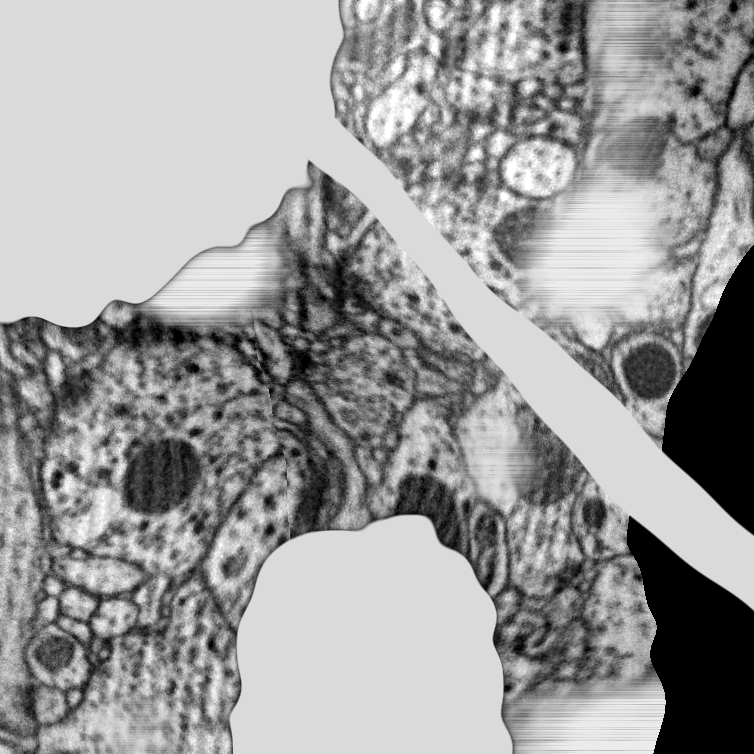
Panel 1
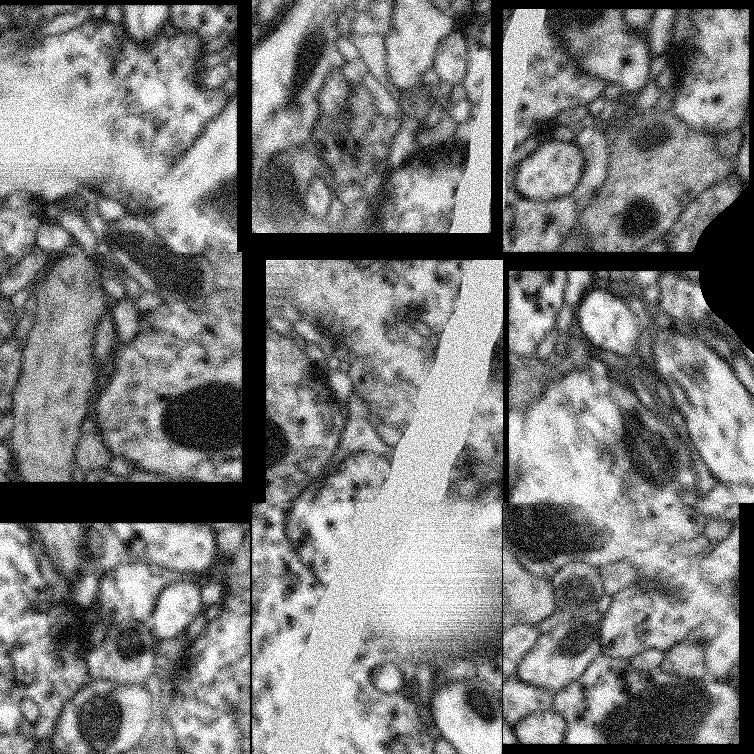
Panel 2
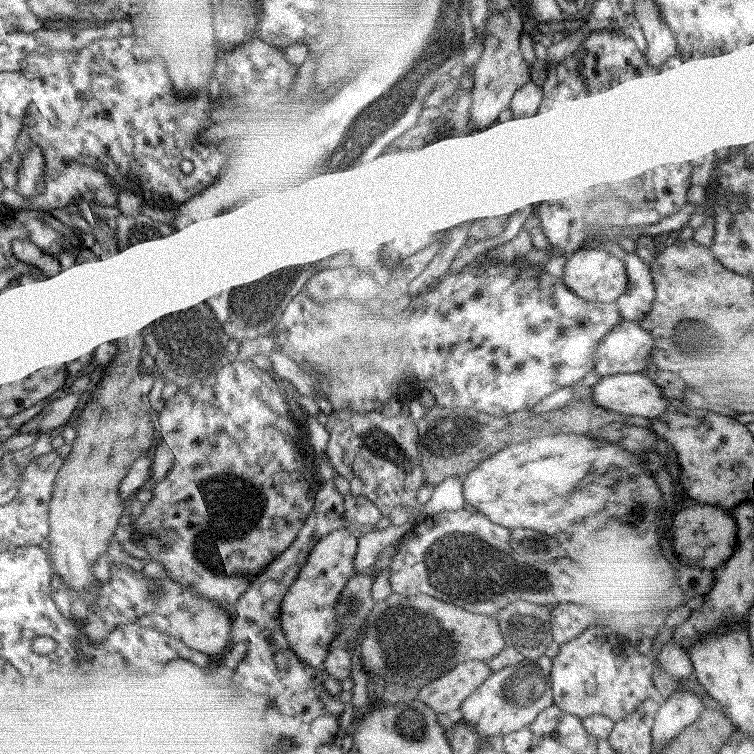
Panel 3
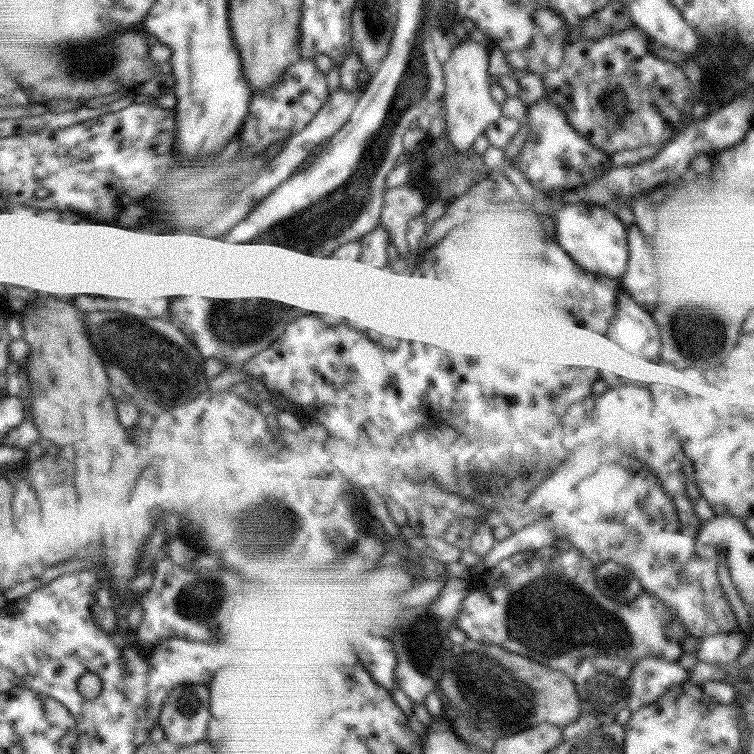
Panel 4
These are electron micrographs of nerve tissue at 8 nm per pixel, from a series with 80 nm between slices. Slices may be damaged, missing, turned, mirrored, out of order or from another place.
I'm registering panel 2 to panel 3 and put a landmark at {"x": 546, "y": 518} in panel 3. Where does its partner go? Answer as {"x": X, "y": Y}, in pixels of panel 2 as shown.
{"x": 607, "y": 491}

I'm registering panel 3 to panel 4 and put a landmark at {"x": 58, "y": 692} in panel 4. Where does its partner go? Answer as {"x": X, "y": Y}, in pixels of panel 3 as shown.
{"x": 10, "y": 650}

